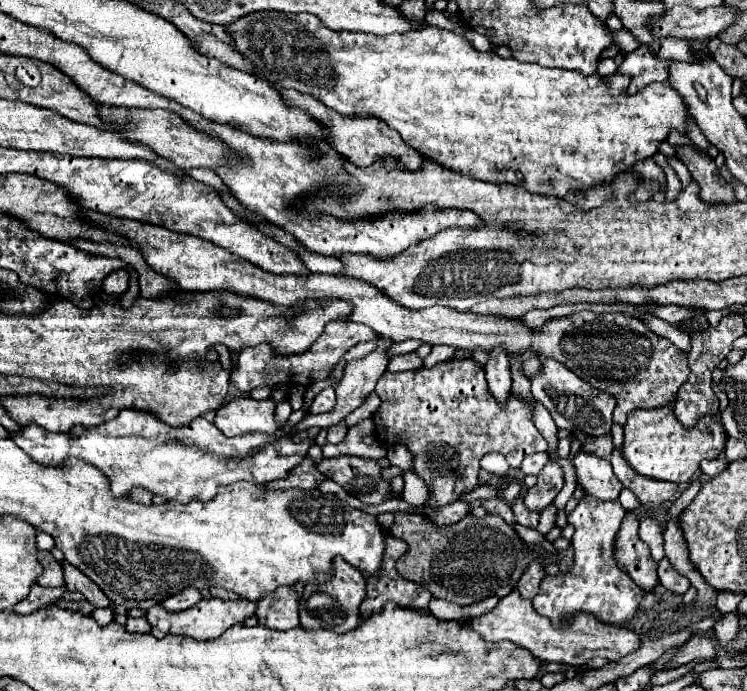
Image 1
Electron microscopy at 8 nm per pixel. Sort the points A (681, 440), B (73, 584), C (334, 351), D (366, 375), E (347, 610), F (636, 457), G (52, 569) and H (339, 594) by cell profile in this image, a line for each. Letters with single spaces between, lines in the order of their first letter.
A F
B
C
D
E H
G

